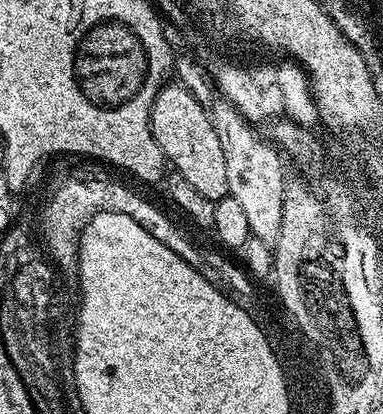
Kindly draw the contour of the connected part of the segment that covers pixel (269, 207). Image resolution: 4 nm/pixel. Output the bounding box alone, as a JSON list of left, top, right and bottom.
[208,98,288,246]

